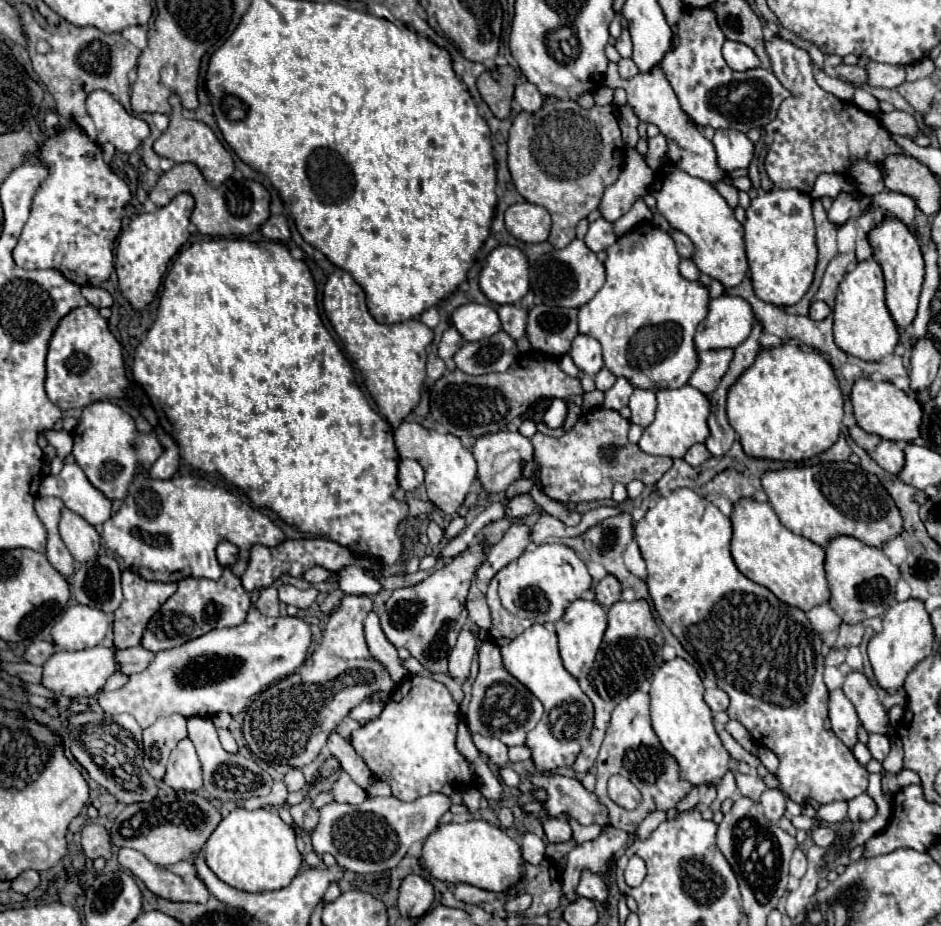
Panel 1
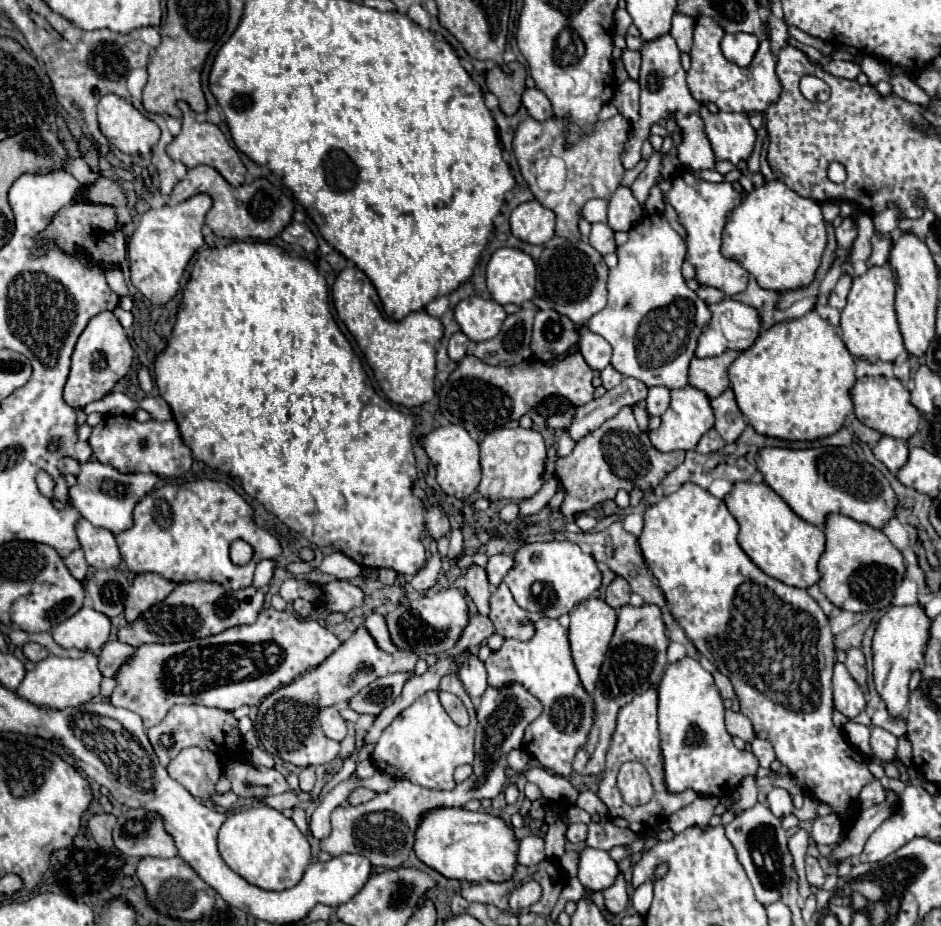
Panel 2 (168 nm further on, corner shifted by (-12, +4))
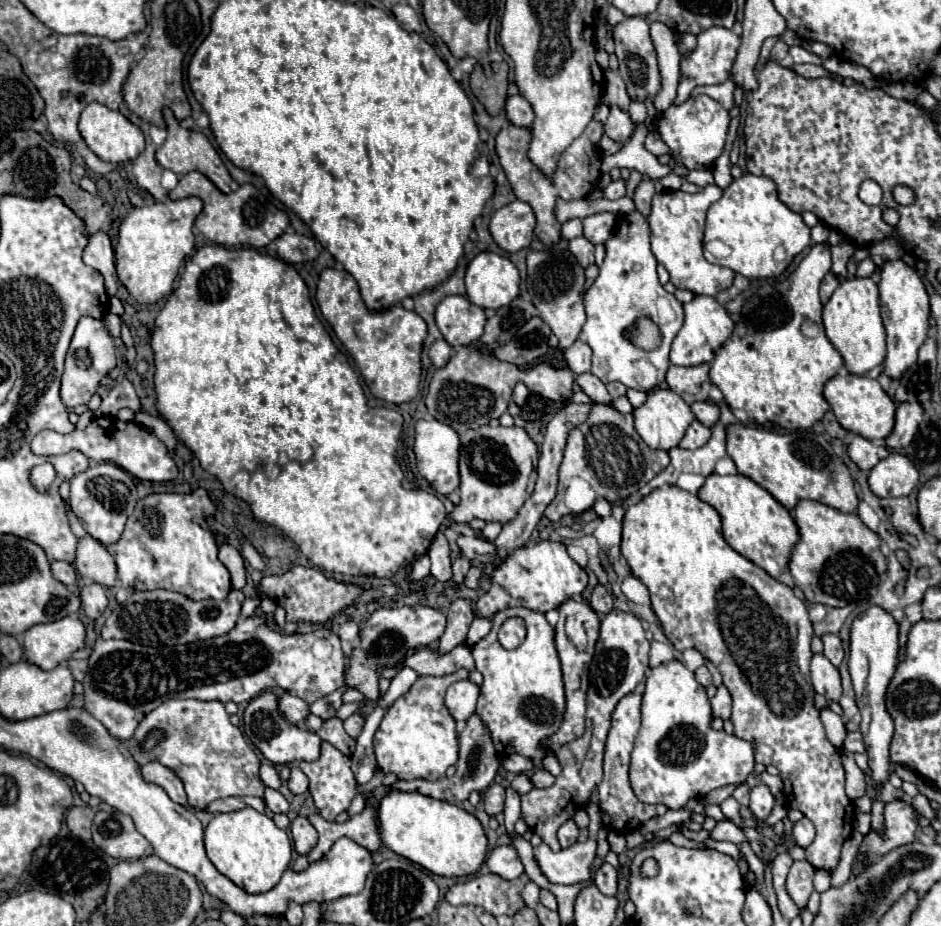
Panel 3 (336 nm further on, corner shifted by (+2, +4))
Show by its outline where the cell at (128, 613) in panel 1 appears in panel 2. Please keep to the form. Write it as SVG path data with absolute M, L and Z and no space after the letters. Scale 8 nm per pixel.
M139 574L131 586L125 600L125 618L133 622L139 614L149 610L153 604L161 602L177 584L169 582L157 574Z

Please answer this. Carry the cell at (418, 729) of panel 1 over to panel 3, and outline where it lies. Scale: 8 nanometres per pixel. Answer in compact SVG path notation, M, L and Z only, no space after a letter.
M459 668L447 676L419 676L417 682L385 712L375 738L377 768L385 774L393 772L399 780L429 780L435 782L445 776L445 770L457 762L457 730L455 720L445 706L445 690L449 684L467 678L469 672Z

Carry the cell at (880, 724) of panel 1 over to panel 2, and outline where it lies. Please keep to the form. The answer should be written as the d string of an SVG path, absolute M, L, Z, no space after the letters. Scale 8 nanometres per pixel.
M849 648L847 650L847 660L845 666L849 674L855 678L855 682L865 690L865 680L867 680L867 670L865 670L865 656L861 648Z

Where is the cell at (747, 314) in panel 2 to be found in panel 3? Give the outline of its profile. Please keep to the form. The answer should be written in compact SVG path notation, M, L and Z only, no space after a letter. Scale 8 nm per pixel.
M695 296L693 302L683 304L683 308L685 308L685 324L671 344L671 364L697 366L703 362L711 362L715 358L715 352L731 338L735 328L733 320L729 318L727 310L711 296Z

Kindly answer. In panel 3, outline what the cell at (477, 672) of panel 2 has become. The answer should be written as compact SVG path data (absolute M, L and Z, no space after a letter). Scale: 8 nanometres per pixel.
M459 680L447 688L445 704L455 720L467 720L475 712L475 702L479 696L479 686L475 682Z

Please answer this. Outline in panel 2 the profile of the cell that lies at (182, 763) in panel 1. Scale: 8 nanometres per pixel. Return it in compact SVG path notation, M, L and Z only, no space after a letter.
M187 748L169 762L167 772L173 780L185 786L195 798L213 800L223 810L231 810L235 804L239 804L239 796L235 796L233 792L221 796L213 792L213 786L221 774L219 760L213 752L201 748Z

